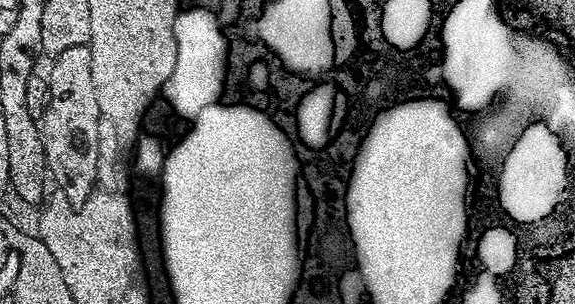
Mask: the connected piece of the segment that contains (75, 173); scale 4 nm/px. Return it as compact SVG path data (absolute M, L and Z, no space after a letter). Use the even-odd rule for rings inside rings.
M89 46L85 47L73 47L72 49L64 49L64 53L60 53L54 60L54 68L51 69L50 75L48 74L48 82L50 85L50 104L48 109L42 115L40 120L40 130L42 132L42 144L46 150L46 165L48 168L48 175L51 180L54 179L58 182L58 187L67 195L69 202L74 205L82 205L82 202L89 197L90 194L95 194L97 184L97 161L98 150L101 149L101 145L104 142L104 136L102 136L102 123L104 124L104 116L102 114L102 106L98 104L98 90L94 84L94 78L92 77L92 53Z

